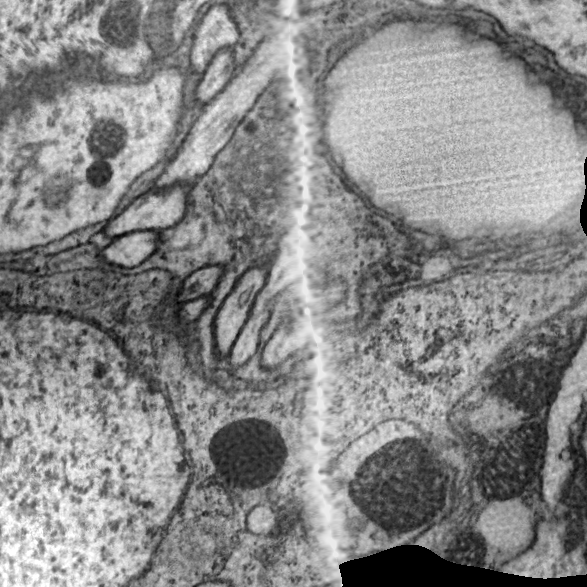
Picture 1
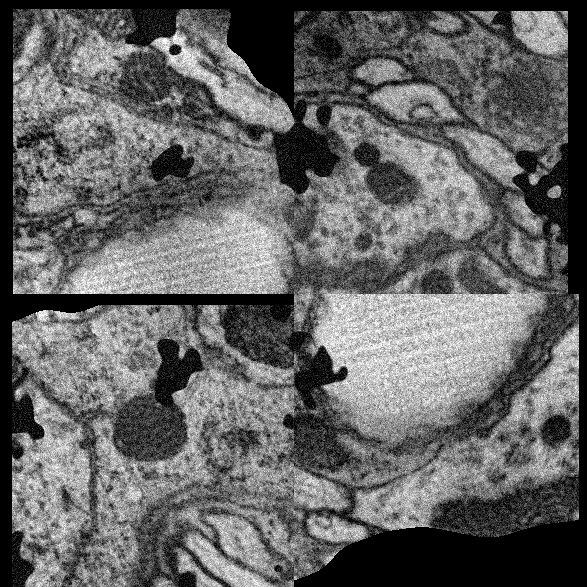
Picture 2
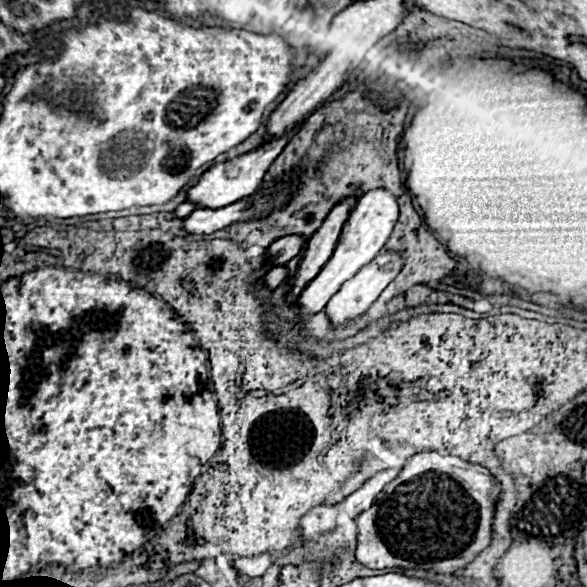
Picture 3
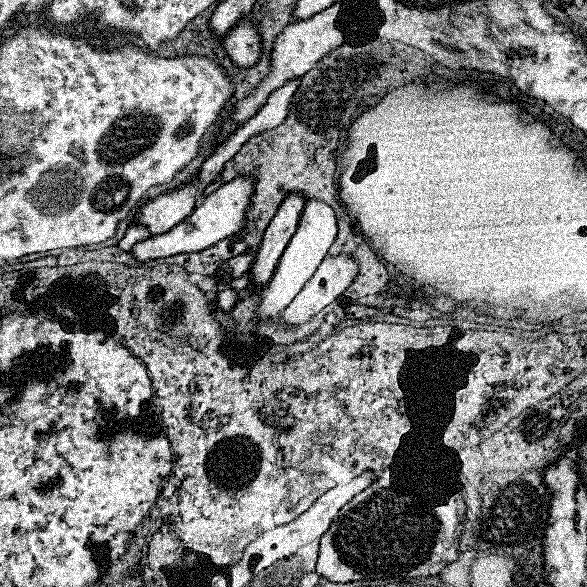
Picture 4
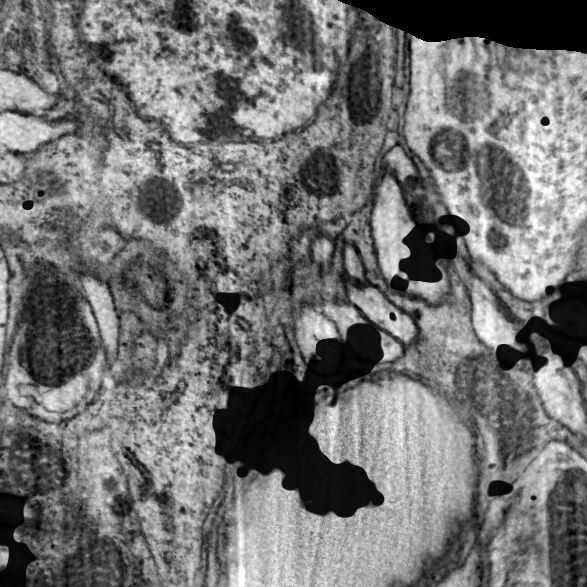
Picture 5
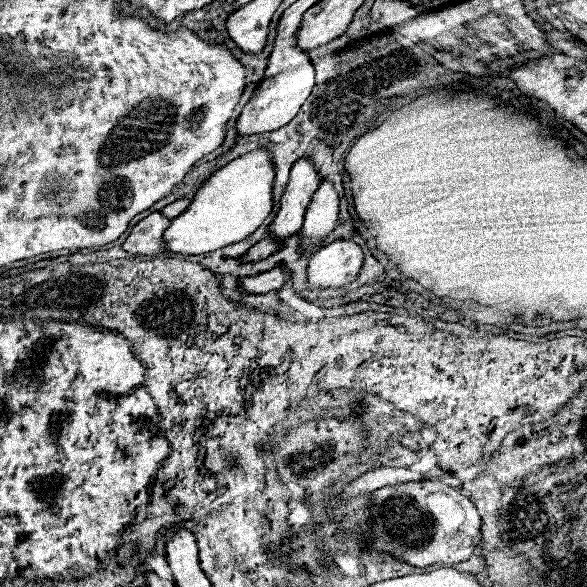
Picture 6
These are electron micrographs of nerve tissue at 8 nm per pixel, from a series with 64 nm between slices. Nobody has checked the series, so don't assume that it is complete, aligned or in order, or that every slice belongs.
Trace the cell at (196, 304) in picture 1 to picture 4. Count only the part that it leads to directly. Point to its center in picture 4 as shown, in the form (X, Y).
(226, 300)

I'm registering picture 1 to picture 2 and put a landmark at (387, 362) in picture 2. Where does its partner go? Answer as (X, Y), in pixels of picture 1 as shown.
(403, 108)

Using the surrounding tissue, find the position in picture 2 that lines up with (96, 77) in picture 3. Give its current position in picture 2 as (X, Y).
(312, 234)

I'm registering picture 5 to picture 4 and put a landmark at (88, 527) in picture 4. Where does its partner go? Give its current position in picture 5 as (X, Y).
(132, 45)

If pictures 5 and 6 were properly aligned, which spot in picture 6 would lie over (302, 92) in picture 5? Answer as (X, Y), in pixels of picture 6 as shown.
(92, 350)

